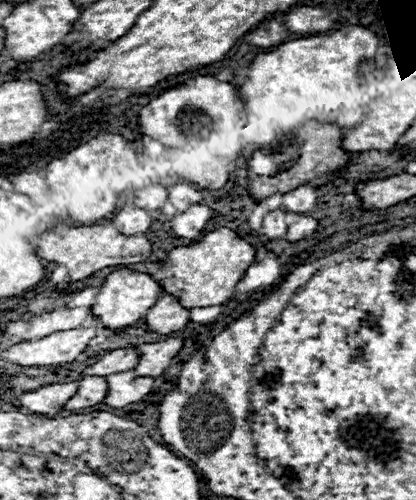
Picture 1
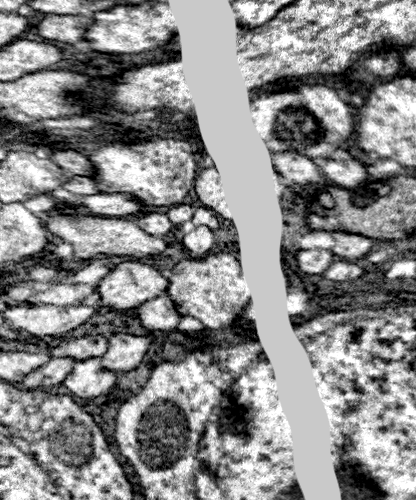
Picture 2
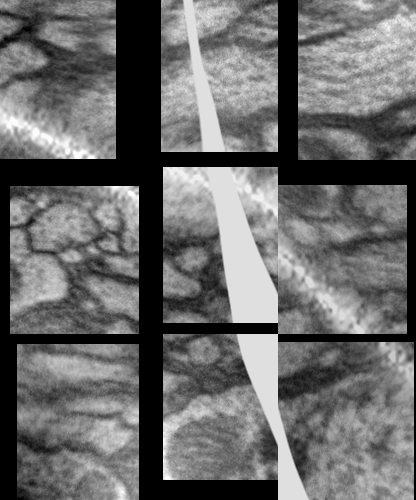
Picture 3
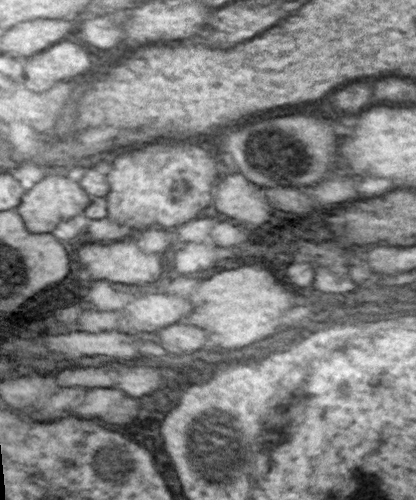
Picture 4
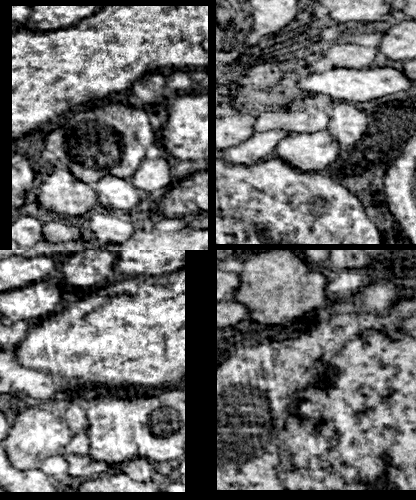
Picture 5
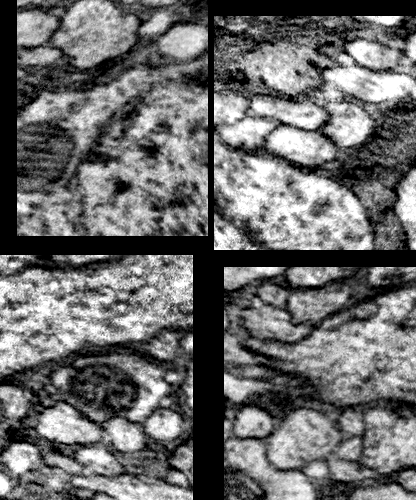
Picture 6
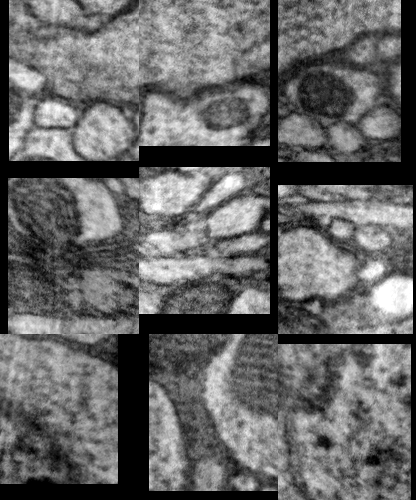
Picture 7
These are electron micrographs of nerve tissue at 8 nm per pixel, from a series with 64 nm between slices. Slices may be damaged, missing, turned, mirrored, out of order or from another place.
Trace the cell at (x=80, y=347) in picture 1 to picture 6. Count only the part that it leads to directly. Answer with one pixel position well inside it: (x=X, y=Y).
(x=371, y=88)

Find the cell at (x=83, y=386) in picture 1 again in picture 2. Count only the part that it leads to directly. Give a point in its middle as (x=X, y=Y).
(x=55, y=373)

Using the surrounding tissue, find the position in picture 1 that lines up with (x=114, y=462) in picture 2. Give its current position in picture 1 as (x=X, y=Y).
(x=167, y=456)

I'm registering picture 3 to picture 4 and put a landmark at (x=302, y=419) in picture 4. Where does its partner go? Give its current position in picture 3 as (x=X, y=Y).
(x=314, y=461)

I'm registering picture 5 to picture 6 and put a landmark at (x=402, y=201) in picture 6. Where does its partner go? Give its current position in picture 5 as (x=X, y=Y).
(x=395, y=195)

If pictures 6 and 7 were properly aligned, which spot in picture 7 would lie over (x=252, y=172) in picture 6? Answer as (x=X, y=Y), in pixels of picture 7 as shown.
(x=46, y=355)

